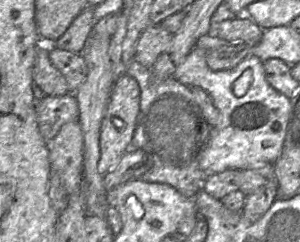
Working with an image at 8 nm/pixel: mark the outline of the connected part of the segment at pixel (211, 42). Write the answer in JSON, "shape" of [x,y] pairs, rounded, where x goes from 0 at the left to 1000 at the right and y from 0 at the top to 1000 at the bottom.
{"shape":[[[673,145],[653,169],[653,190],[683,219],[693,277],[713,293],[787,277],[850,186],[810,165],[740,165],[703,145]]]}

